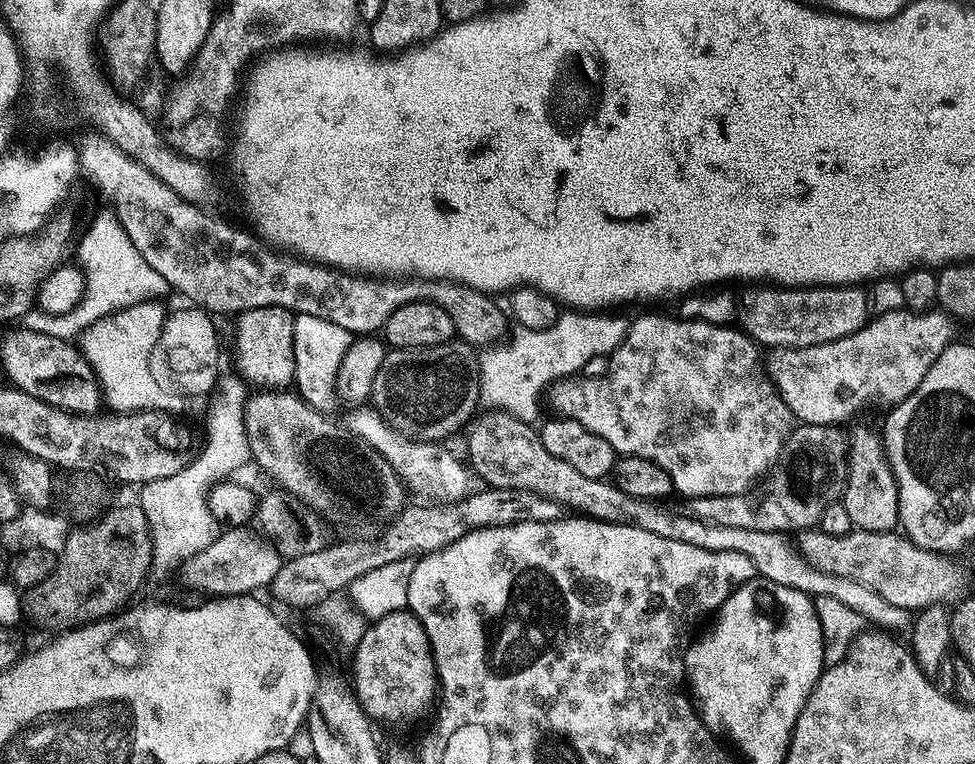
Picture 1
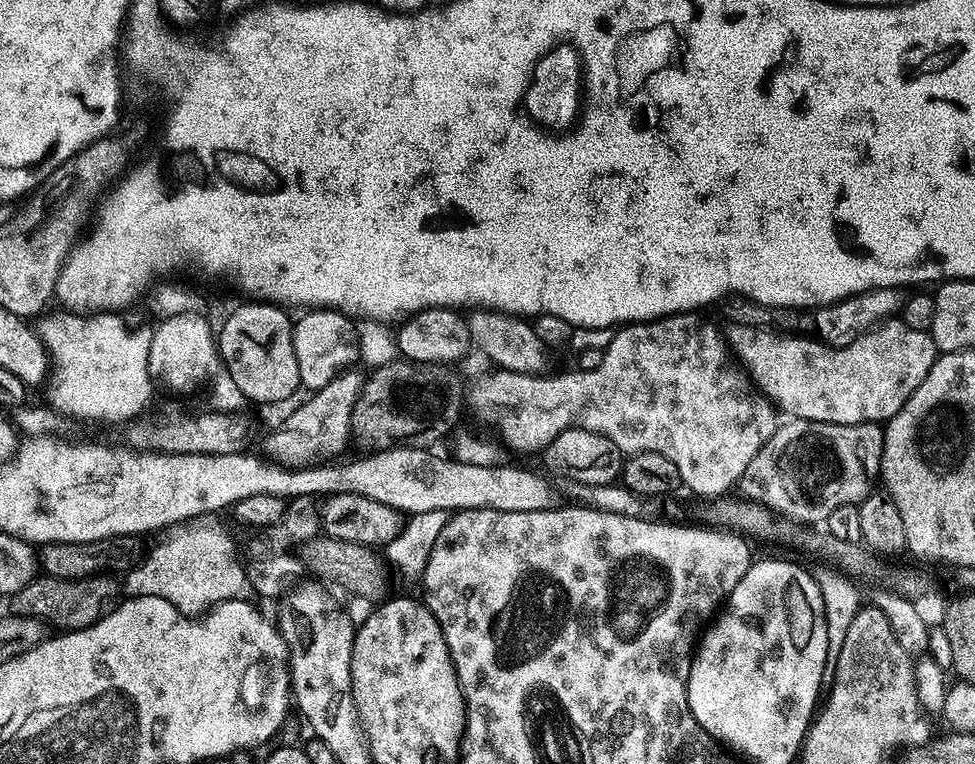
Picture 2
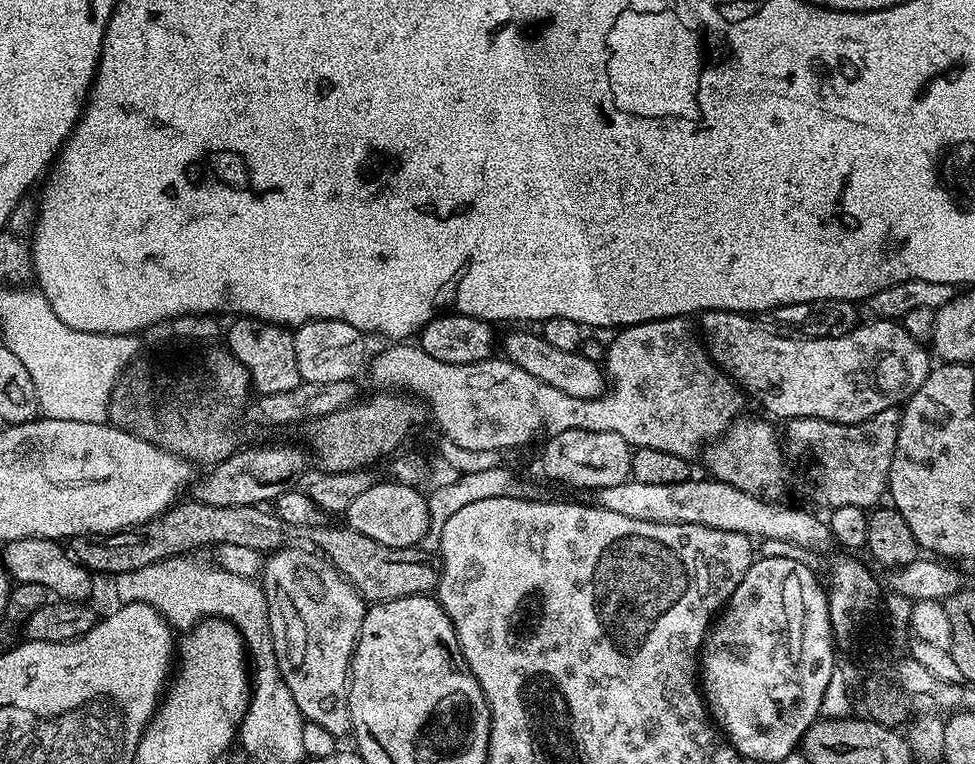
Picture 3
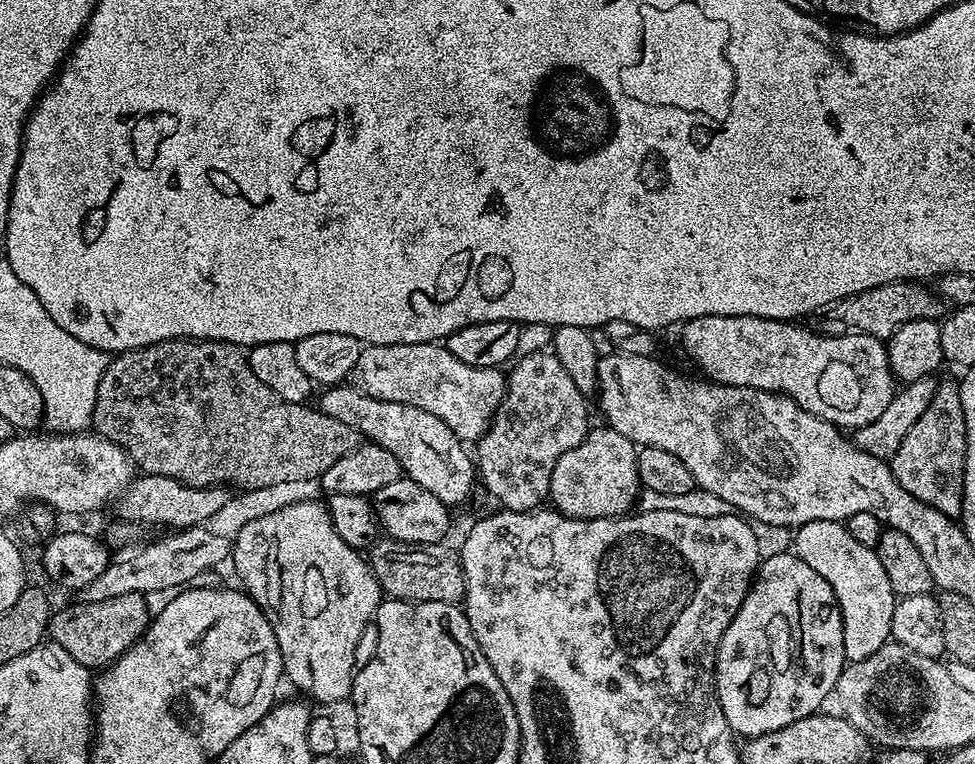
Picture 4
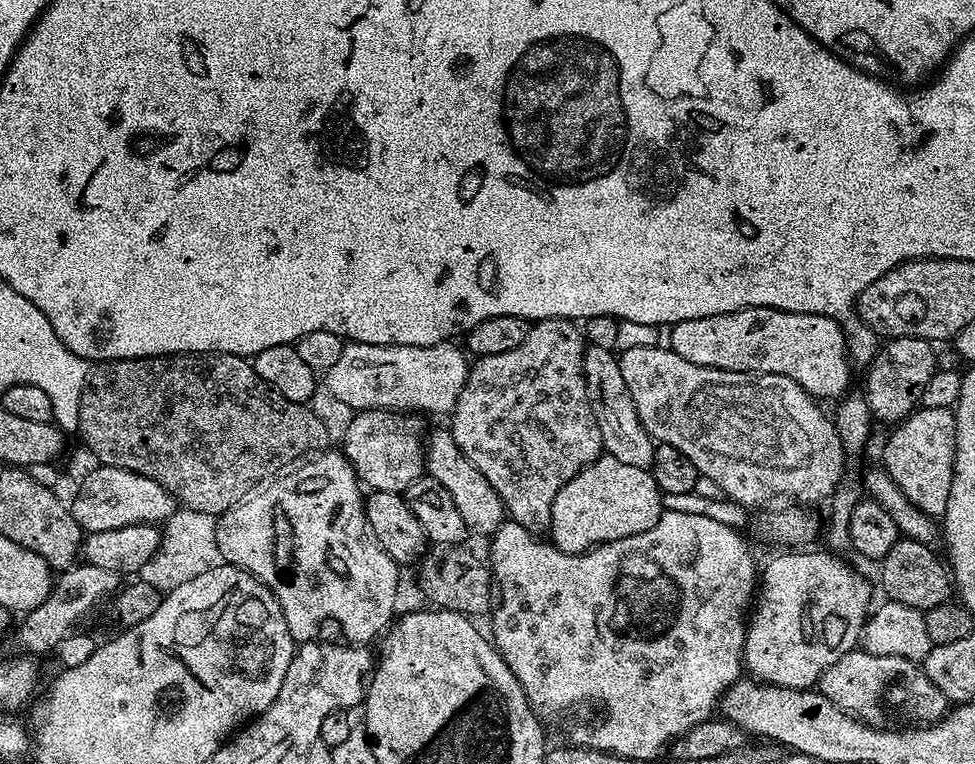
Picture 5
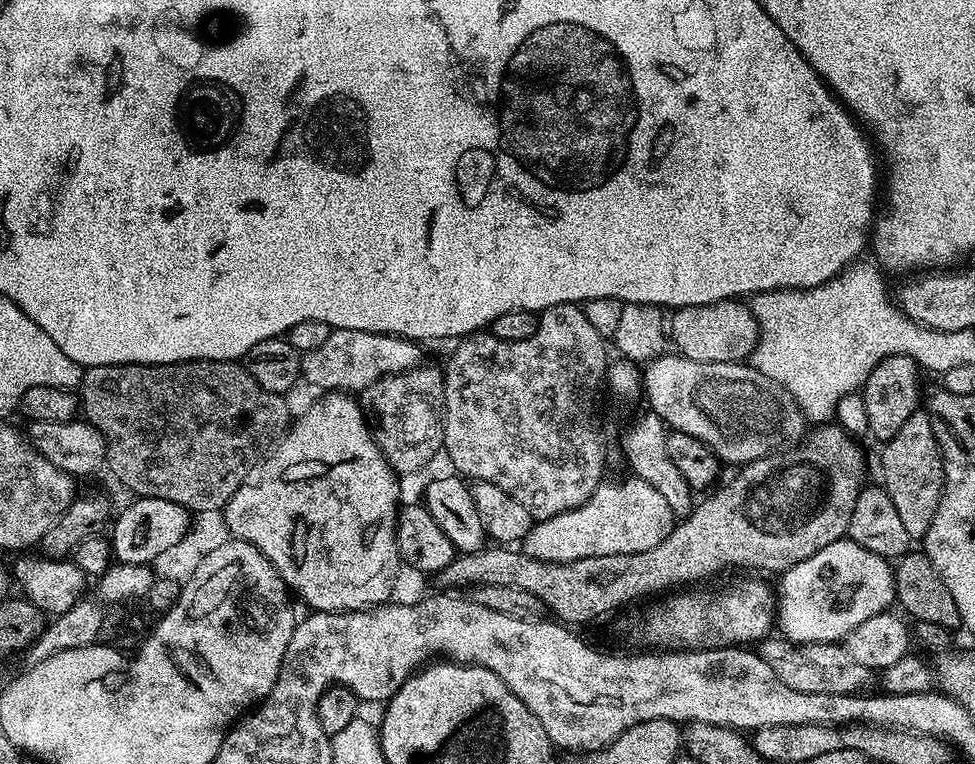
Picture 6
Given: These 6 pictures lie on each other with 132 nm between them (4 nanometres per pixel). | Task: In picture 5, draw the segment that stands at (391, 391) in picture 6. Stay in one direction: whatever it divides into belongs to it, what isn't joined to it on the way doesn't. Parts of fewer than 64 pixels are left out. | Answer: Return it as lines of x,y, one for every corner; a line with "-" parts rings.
365,408
357,411
356,416
348,424
344,432
344,445
342,451
344,457
350,462
350,466
356,471
356,478
365,489
374,492
385,492
387,488
395,488
398,493
404,494
408,491
409,484
417,480
419,476
425,475
424,450
422,440
416,437
416,424
404,414
397,414
392,410
382,408

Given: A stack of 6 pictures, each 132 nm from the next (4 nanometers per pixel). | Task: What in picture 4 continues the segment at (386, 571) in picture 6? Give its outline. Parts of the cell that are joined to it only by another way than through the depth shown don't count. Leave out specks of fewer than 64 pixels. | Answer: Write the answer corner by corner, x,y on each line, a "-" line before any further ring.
319,499
294,502
293,505
284,506
280,510
275,510
272,514
266,514
265,517
258,521
252,521
248,525
242,526
240,532
235,533
230,544
230,564
236,567
236,576
244,583
241,584
243,591
247,592
260,605
260,609
272,619
272,629
278,638
287,683
289,680
298,691
305,692
308,696
313,696
323,706
329,706
339,700
349,699
352,695
354,673
358,668
358,660
356,664
356,647
359,646
360,639
364,636
364,627
367,624
369,627
373,623
376,610
379,608
382,599
382,591
379,582
377,582
375,575
372,573
369,561
357,549
346,546
346,542
342,542
342,538
336,533
328,513
327,503
321,502

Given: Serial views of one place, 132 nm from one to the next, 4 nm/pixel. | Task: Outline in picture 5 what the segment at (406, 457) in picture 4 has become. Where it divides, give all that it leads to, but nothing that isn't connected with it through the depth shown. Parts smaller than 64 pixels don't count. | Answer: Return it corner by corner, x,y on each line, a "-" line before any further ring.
447,427
436,428
429,434
428,440
423,445
424,466
427,475
433,476
454,498
454,506
458,506
458,514
462,514
462,522
466,522
469,533
476,532
484,538
491,537
493,532
500,529
500,525
505,523
506,511
502,498
497,490
482,476
475,468
474,463
463,456
462,450
455,444
452,433

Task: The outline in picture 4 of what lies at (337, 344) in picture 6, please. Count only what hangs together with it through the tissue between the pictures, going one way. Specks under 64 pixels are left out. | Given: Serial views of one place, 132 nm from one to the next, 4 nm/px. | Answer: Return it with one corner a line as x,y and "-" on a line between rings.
440,342
361,347
351,379
355,387
374,398
418,406
418,410
442,418
461,442
476,442
487,431
504,400
506,385
505,373
500,368
466,366

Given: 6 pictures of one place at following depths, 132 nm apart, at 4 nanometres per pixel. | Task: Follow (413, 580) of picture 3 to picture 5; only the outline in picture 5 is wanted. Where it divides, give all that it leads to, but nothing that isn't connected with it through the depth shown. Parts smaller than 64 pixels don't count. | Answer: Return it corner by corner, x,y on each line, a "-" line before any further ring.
441,544
425,551
419,561
418,588
429,600
429,605
445,612
460,612
469,618
477,618
489,611
494,604
494,577
489,565
480,560
468,560
467,547

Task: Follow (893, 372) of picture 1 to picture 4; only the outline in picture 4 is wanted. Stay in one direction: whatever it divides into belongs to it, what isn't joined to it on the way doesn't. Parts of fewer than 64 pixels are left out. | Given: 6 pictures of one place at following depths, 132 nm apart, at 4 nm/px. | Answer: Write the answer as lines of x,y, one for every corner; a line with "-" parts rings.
703,316
683,321
679,331
685,354
705,372
701,373
711,383
778,392
798,402
802,410
841,430
855,430
880,417
898,391
897,381
890,370
885,341
857,332
849,332
846,336
820,336
811,328
799,328
798,325
796,322
761,316

